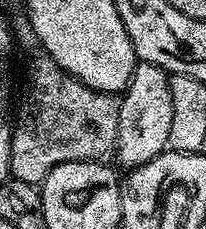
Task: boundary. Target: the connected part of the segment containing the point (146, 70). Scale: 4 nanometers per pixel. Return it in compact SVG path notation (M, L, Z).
M136 62L135 72L126 91L119 99L119 128L117 129L117 156L124 168L140 167L169 147L169 128L173 125L173 93L171 75L163 68Z

